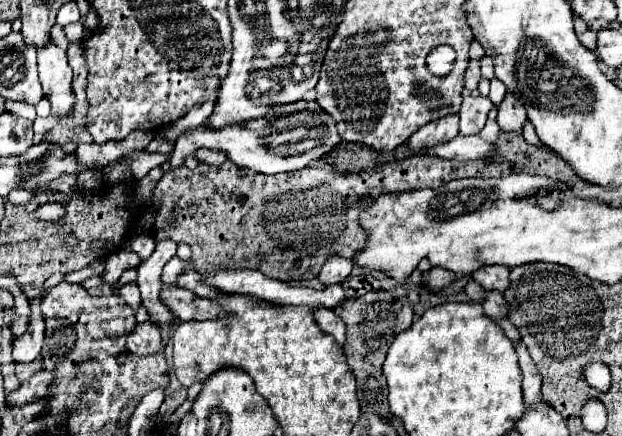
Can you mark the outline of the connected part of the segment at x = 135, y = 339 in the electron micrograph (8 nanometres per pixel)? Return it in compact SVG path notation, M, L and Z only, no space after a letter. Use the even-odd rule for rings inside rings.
M152 322L138 324L136 330L128 334L126 346L128 346L128 350L132 354L140 354L140 356L162 354L164 352L162 338L160 338L160 328L156 324L152 324Z

